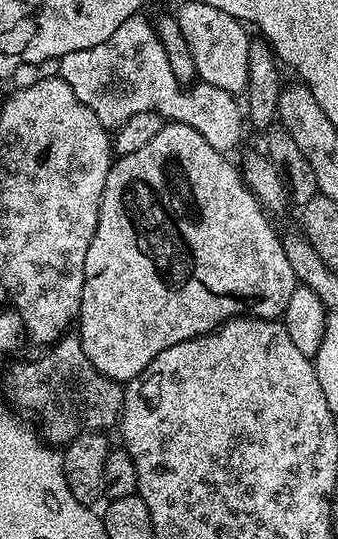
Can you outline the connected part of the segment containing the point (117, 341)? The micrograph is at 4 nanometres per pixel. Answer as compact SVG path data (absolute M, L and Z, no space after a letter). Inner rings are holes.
M165 123L161 131L157 131L145 147L141 147L141 151L133 151L133 155L125 155L112 164L105 179L105 191L101 195L97 231L93 235L93 243L89 243L89 251L85 251L85 283L77 318L77 336L89 363L93 363L97 372L111 381L132 381L141 375L141 371L145 371L145 367L149 367L149 363L153 363L153 359L157 359L157 355L161 355L161 351L169 351L169 347L177 347L177 343L212 333L233 317L246 315L279 319L285 313L297 286L293 267L289 267L289 259L285 259L282 240L278 236L275 238L275 229L267 222L268 214L244 183L242 172L236 166L234 169L227 159L224 154L209 147L207 140L192 125Z

